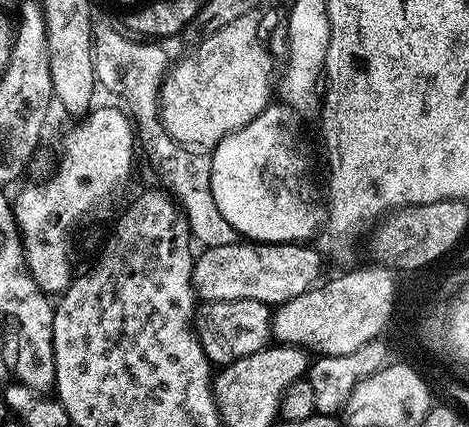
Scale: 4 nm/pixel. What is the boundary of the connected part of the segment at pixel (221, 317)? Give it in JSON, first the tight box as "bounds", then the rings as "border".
{"bounds":[193,299,272,365],"border":[[[255,299],[225,301],[224,303],[204,302],[195,312],[193,328],[199,344],[208,359],[215,365],[226,365],[236,359],[252,355],[268,346],[271,334],[272,308]]]}

